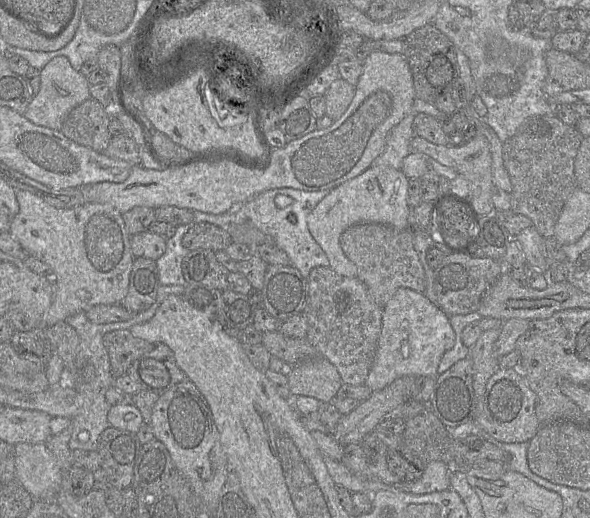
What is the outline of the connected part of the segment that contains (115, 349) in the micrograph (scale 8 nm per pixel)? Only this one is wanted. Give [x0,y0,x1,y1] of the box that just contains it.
[103,329,152,378]

